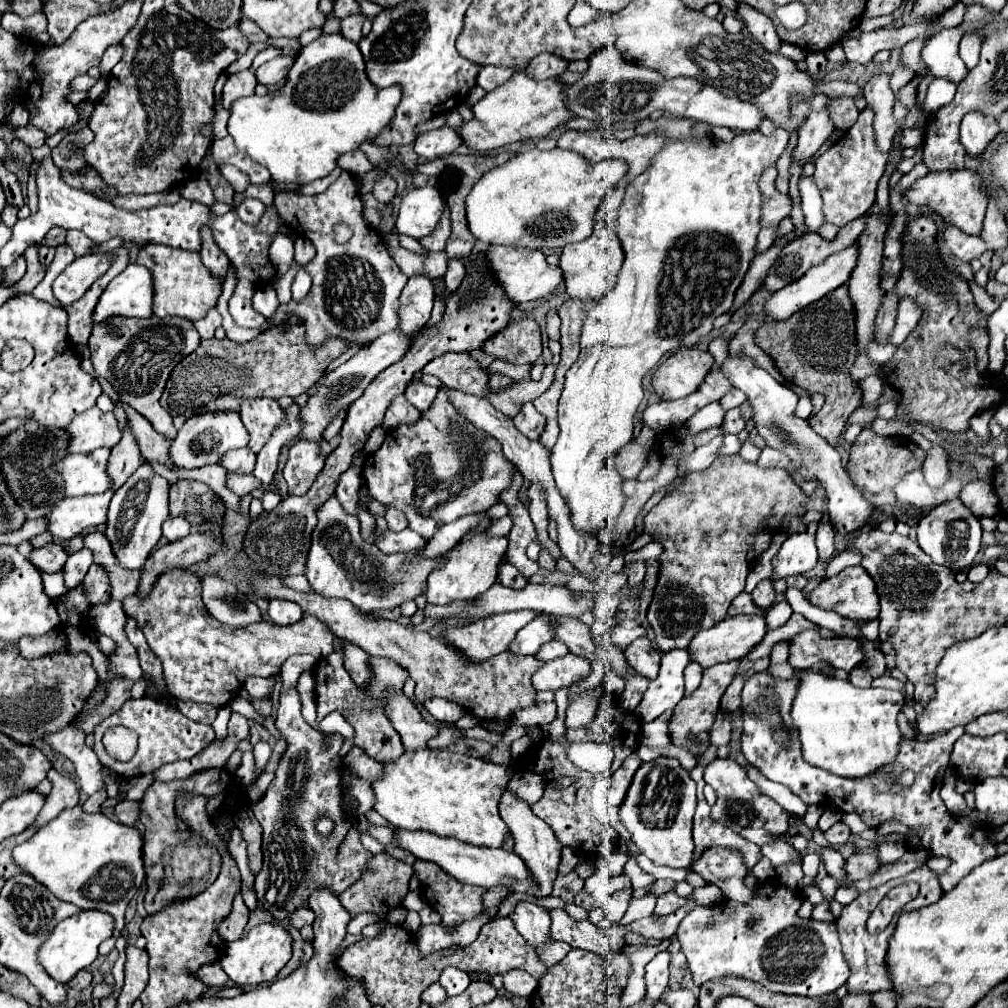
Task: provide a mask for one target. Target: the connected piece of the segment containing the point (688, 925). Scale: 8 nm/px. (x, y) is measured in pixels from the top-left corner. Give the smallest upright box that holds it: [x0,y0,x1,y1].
[676,879,850,997]

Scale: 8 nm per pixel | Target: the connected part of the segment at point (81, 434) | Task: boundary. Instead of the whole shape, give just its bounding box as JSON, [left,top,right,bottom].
[68,407,122,453]

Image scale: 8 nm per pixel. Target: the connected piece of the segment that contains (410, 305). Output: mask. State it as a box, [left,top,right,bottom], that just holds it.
[400,273,434,333]

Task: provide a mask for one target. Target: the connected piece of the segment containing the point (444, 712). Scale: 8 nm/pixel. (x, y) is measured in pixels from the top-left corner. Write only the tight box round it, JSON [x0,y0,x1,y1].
[424,699,464,723]

